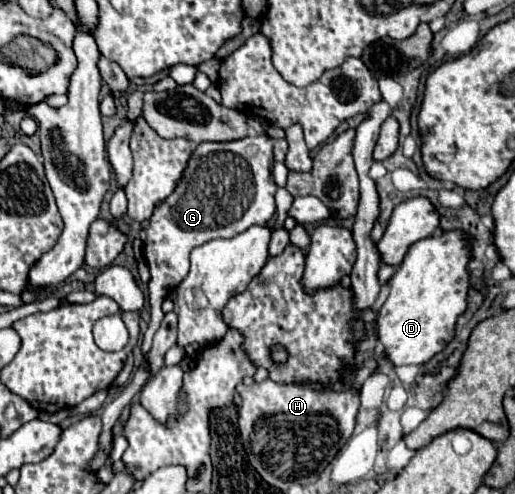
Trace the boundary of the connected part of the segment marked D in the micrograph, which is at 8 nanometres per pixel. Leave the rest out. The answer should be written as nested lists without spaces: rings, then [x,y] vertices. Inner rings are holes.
[[[460,230],[436,232],[408,248],[402,264],[388,280],[390,294],[376,318],[376,336],[394,366],[420,366],[442,352],[454,338],[456,318],[466,310],[468,260],[470,238]]]

